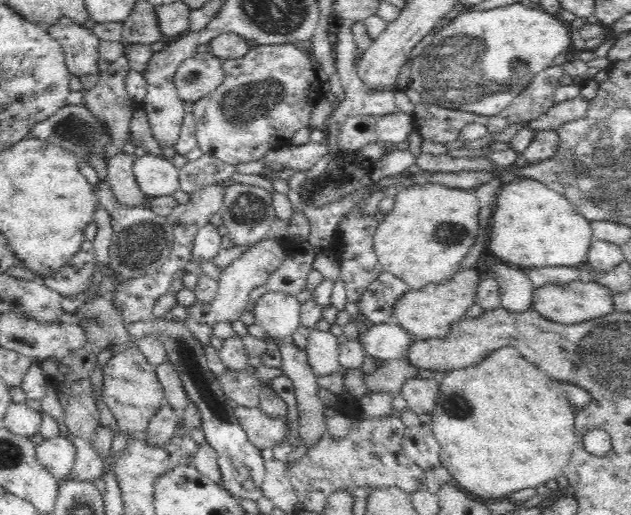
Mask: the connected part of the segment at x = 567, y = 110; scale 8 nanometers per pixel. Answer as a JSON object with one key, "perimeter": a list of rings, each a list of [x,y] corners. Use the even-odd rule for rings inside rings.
{"perimeter":[[[579,95],[572,100],[566,100],[552,106],[542,117],[530,121],[527,126],[536,130],[558,130],[559,126],[575,119],[586,117],[590,102]]]}

